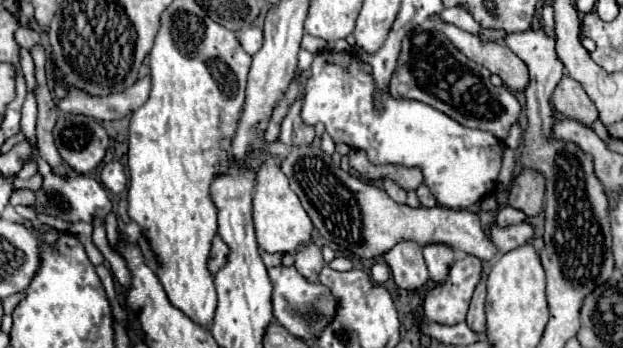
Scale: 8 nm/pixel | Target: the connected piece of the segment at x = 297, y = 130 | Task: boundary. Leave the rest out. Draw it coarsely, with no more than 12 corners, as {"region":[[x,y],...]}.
{"region":[[301,95],[289,107],[279,137],[287,147],[313,141],[301,121]]}

